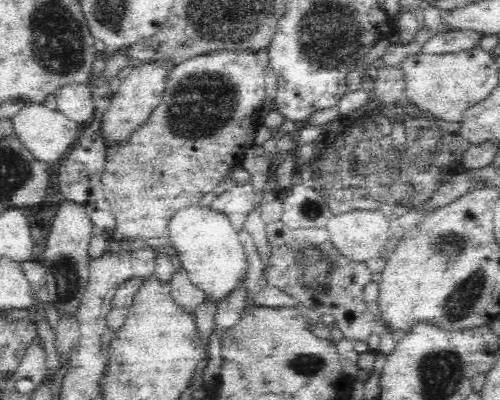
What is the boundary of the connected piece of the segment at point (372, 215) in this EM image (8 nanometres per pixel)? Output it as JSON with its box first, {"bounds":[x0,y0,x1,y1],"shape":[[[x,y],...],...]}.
{"bounds":[325,210,391,262],"shape":[[[380,210],[337,213],[325,226],[332,247],[346,260],[366,262],[381,256],[391,226]]]}

